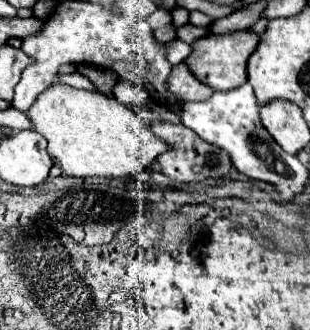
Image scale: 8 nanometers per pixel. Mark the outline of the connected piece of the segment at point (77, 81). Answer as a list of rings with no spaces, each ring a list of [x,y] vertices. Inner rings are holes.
[[[77,71],[66,75],[58,73],[56,77],[58,78],[58,81],[63,84],[67,84],[78,89],[97,91],[97,89],[95,89],[95,86],[89,81],[89,79],[87,79]]]

